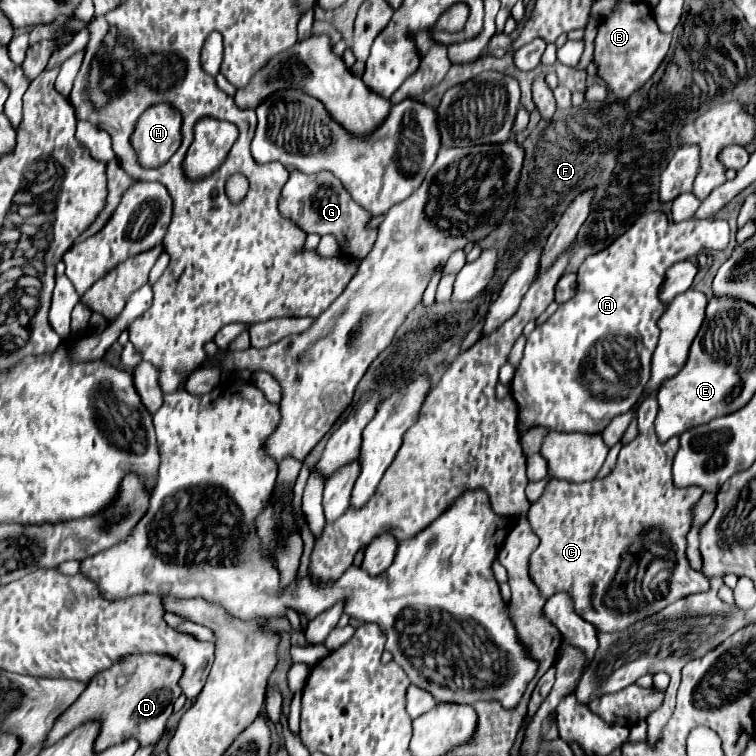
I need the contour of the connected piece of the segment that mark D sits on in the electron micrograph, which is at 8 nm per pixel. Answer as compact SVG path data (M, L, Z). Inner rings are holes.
M142 654L142 656L128 656L124 658L124 662L130 666L130 682L126 688L116 690L114 680L118 674L96 674L88 688L82 692L82 696L78 698L78 702L74 702L74 706L70 706L70 710L66 710L58 722L54 724L54 728L48 734L48 740L44 742L46 746L58 742L60 738L64 738L66 734L70 734L74 728L82 726L88 720L100 720L102 722L102 730L100 736L96 738L96 752L102 752L114 744L124 742L130 736L136 736L140 740L140 746L146 744L154 744L158 742L158 738L164 732L166 720L172 714L172 706L176 702L176 698L180 696L180 686L178 680L182 676L182 662L164 654Z

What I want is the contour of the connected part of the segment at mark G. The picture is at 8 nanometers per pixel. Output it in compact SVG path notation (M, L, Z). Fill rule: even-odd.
M292 170L290 180L286 182L280 194L278 210L284 218L298 224L306 234L318 234L318 236L332 234L338 240L342 254L354 260L366 258L366 254L372 250L376 242L376 232L372 232L370 228L372 214L362 206L358 206L350 198L350 194L346 194L346 188L338 184L338 180L330 172L308 176L298 170Z

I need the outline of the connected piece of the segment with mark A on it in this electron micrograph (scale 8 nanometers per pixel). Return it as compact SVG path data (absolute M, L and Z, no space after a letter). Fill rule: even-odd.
M650 212L650 214L644 214L642 218L638 218L638 222L634 222L634 226L624 232L620 238L616 238L606 250L598 252L598 254L592 254L584 260L584 264L580 266L578 270L578 292L574 298L570 298L568 302L560 304L558 310L544 322L544 324L538 324L534 328L534 332L528 336L528 342L526 342L526 350L524 350L524 356L520 360L520 364L516 366L516 372L514 372L514 378L510 382L510 390L512 390L512 398L516 400L518 404L518 418L522 422L522 426L526 430L530 428L548 428L548 430L556 430L556 432L584 432L584 434L600 434L608 422L620 414L626 414L636 402L638 398L642 396L644 392L644 386L646 382L650 380L650 358L652 358L652 352L656 348L656 342L658 342L658 318L662 316L662 312L666 310L666 306L660 302L658 294L660 294L660 286L664 282L664 276L666 276L666 270L680 262L680 260L690 260L692 256L700 254L702 250L708 252L708 250L724 250L730 242L730 228L728 228L728 222L724 220L686 220L686 222L670 222L666 218L664 212Z

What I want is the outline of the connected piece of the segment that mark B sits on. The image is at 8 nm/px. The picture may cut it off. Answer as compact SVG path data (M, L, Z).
M620 2L618 8L600 22L596 36L594 62L598 66L598 76L606 86L622 100L634 94L644 82L652 78L664 60L670 46L670 36L662 34L650 8L644 2Z

